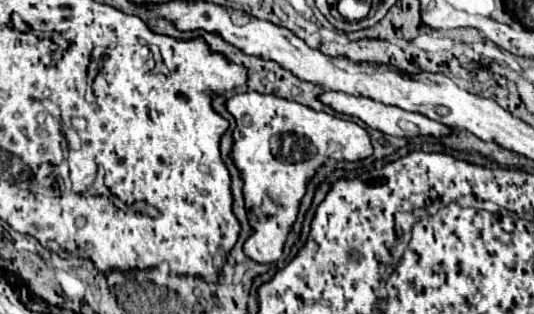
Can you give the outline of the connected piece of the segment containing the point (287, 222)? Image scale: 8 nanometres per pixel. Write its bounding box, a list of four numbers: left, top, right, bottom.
[228,93,374,265]

